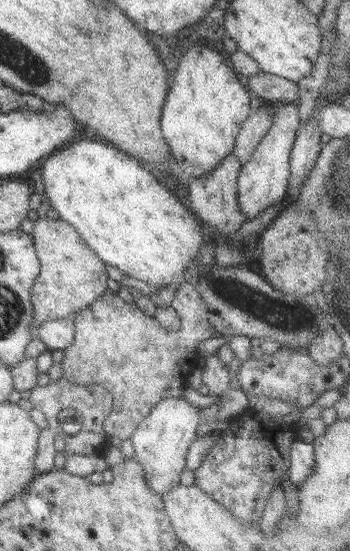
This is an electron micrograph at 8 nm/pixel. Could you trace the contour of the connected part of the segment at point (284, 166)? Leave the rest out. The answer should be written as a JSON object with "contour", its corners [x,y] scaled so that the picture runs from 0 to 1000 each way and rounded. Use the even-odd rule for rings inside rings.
{"contour":[[[854,181],[811,185],[809,191],[789,194],[783,209],[777,236],[734,269],[720,294],[697,301],[686,321],[689,359],[683,365],[714,399],[729,394],[740,396],[746,387],[757,387],[769,376],[809,367],[829,330],[826,314],[834,314],[834,307],[826,303],[834,299],[826,299],[826,281],[834,281],[837,256],[843,256],[843,245],[851,243],[854,223],[863,221]]]}

